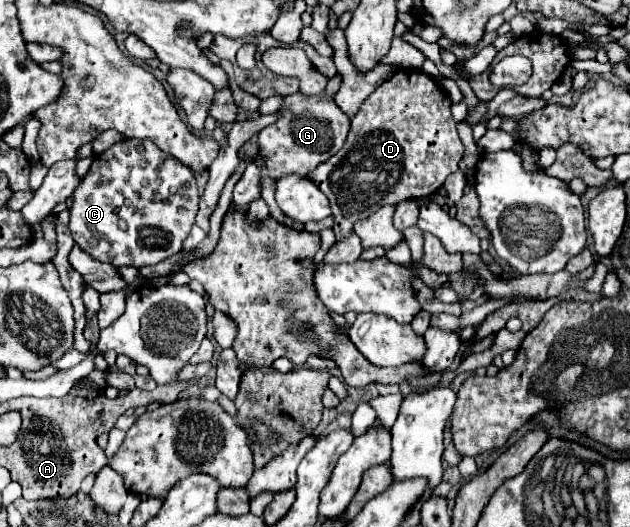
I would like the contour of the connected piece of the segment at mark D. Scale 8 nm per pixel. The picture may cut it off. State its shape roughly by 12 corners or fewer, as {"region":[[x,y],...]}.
{"region":[[396,69],[310,173],[336,241],[436,193],[464,145],[450,97]]}

